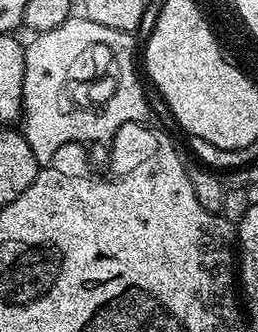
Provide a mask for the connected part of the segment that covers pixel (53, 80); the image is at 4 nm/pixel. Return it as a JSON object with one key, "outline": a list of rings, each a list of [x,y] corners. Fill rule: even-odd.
{"outline":[[[72,16],[65,24],[61,24],[61,28],[34,35],[30,40],[32,42],[28,41],[25,46],[21,133],[29,148],[33,148],[33,156],[40,164],[50,163],[53,152],[57,152],[57,148],[65,144],[92,144],[91,142],[103,142],[106,138],[108,141],[114,139],[115,133],[125,124],[143,122],[146,119],[147,98],[139,83],[136,39],[132,35],[104,28],[102,24],[93,24],[93,20],[85,16]],[[75,30],[79,30],[79,34],[75,34]],[[71,38],[79,38],[79,42],[71,42]],[[87,42],[111,42],[111,46],[119,46],[119,90],[115,90],[111,106],[103,106],[103,110],[83,110],[83,106],[71,106],[71,98],[63,98],[67,54],[75,54],[75,50],[67,50],[67,46],[87,46]]]}

